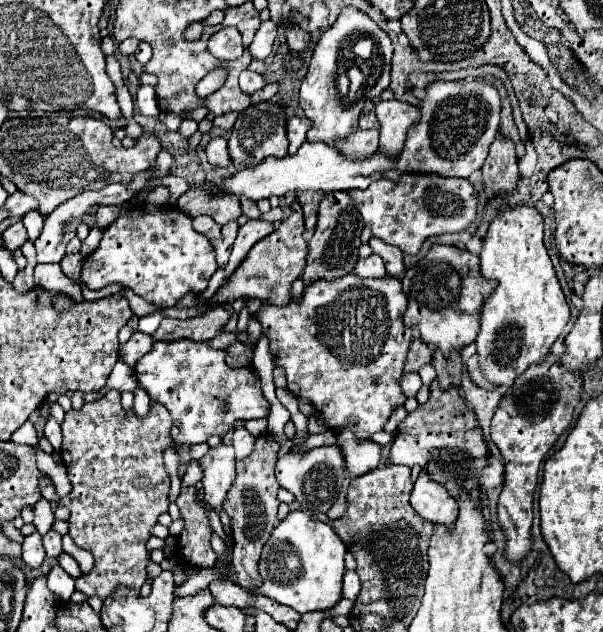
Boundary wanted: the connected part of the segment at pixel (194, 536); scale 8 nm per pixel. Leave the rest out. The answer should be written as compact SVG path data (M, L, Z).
M195 486L183 488L175 504L185 518L185 530L179 534L177 542L179 556L185 564L191 564L195 568L211 566L215 562L215 552L209 544L211 526L205 508L195 502Z

